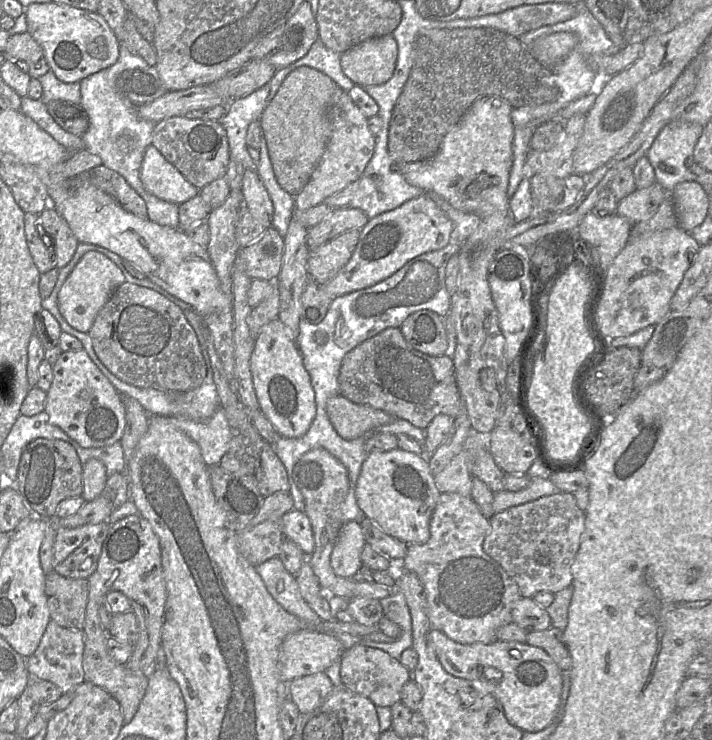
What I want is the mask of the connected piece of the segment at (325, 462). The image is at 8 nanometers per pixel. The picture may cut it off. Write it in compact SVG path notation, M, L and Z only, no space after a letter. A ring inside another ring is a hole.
M323 448L312 449L303 454L293 469L294 481L299 488L305 504L315 540L315 549L308 557L320 588L324 593L336 582L330 557L342 527L342 507L349 491L349 478L345 466L330 452Z

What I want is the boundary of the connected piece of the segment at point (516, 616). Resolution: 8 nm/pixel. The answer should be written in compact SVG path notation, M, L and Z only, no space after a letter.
M521 598L511 611L512 623L527 633L543 631L551 627L551 618L547 611L539 606L533 598Z

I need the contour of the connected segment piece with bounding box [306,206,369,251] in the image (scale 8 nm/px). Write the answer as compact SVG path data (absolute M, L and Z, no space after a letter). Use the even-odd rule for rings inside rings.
M350 206L333 209L328 216L308 230L307 247L310 251L317 249L345 231L361 230L368 221L368 216L360 209Z

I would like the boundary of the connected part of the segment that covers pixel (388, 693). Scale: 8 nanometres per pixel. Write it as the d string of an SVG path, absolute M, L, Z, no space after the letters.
M358 643L342 654L340 678L344 687L369 699L376 707L391 708L401 700L402 688L412 679L412 672L386 652Z

